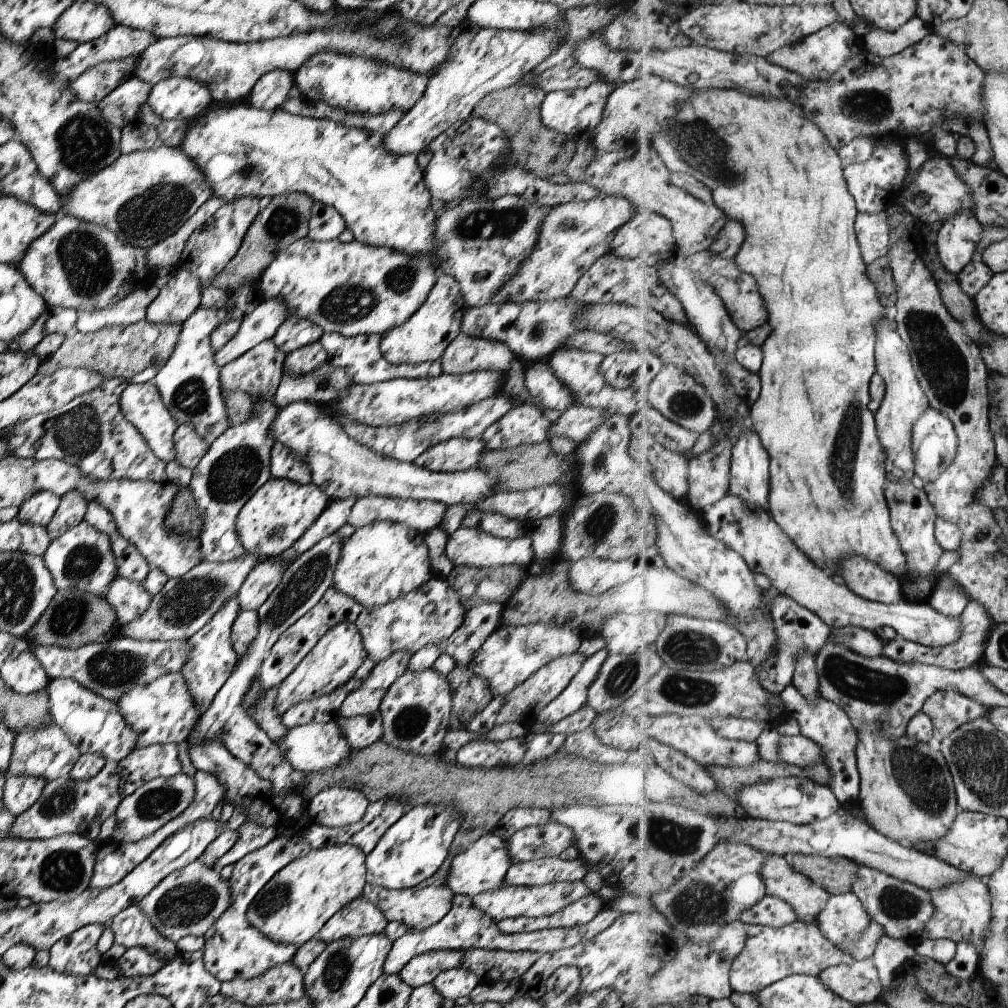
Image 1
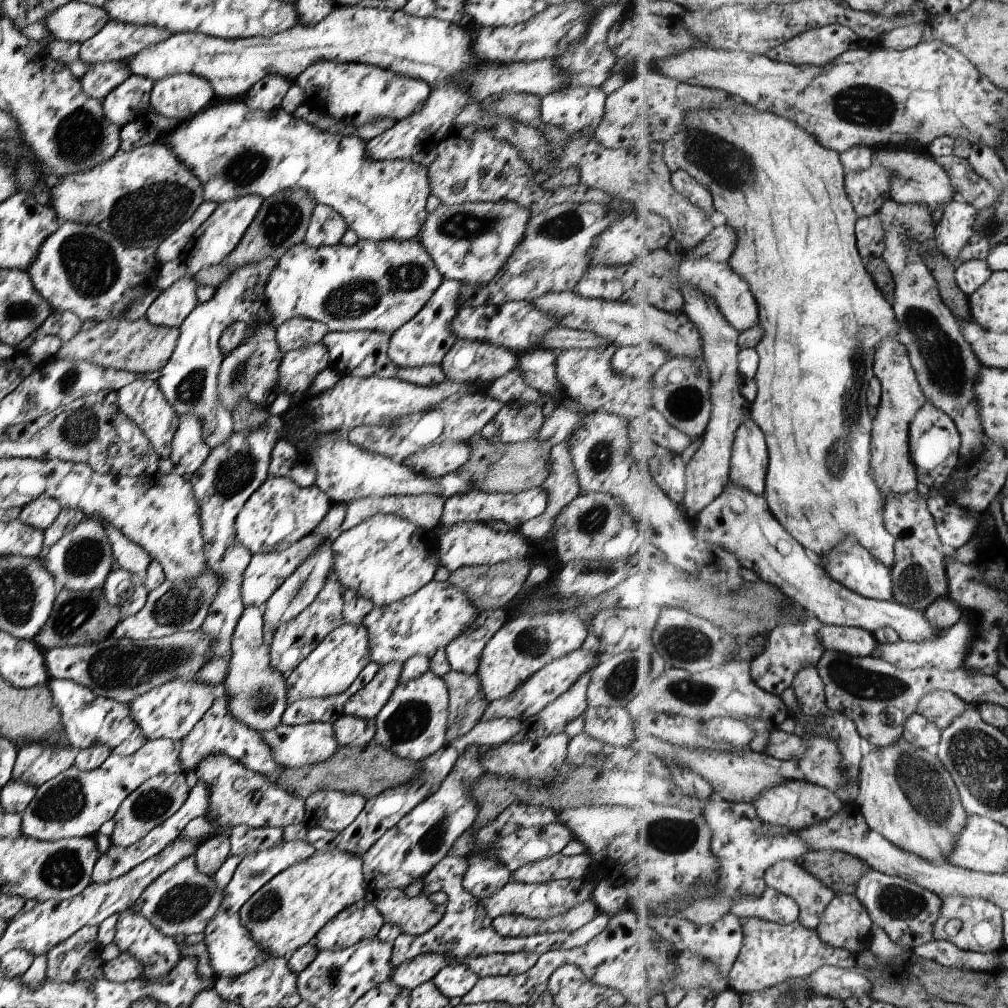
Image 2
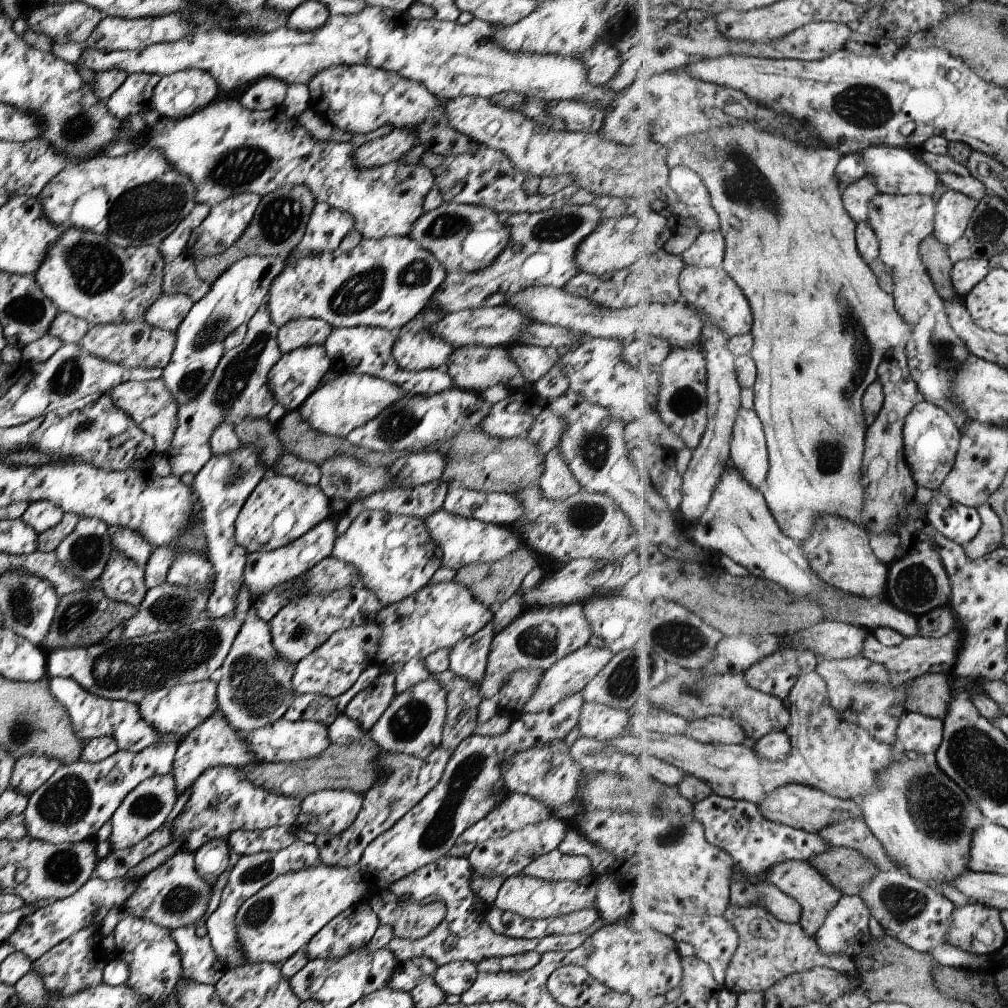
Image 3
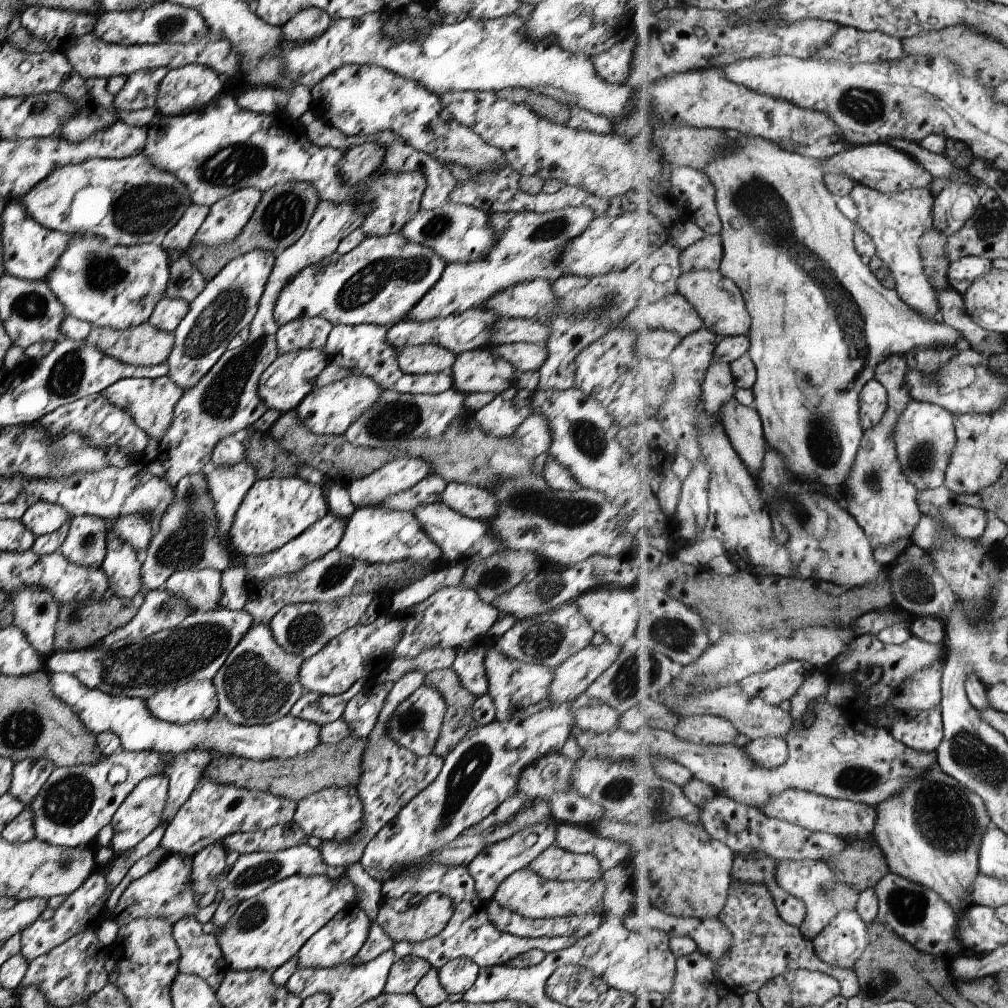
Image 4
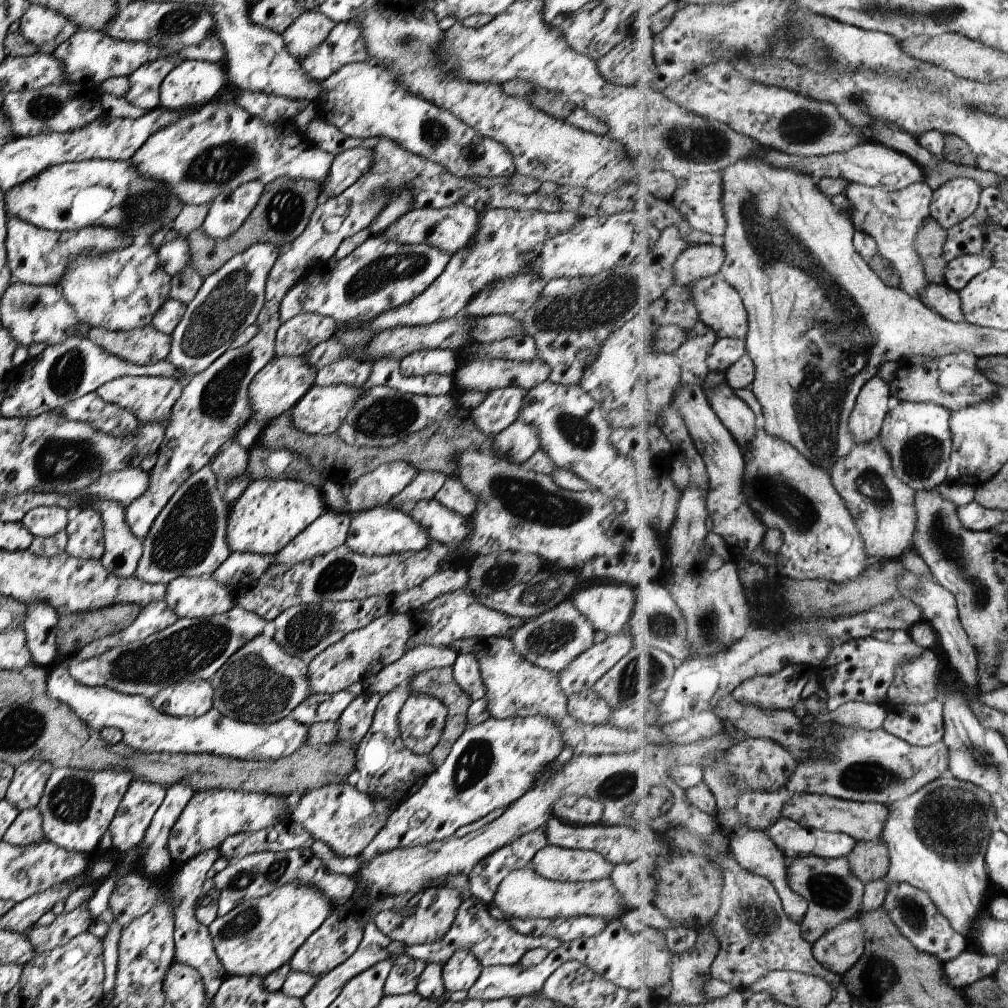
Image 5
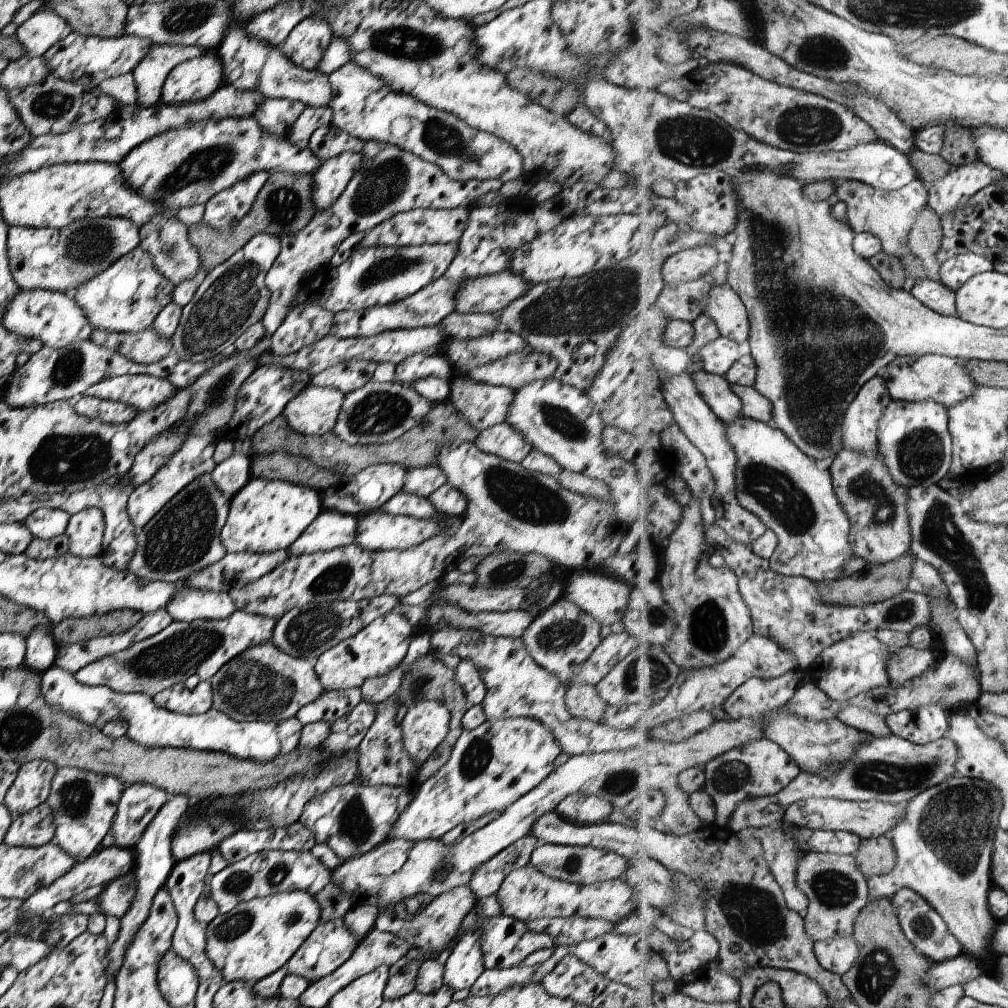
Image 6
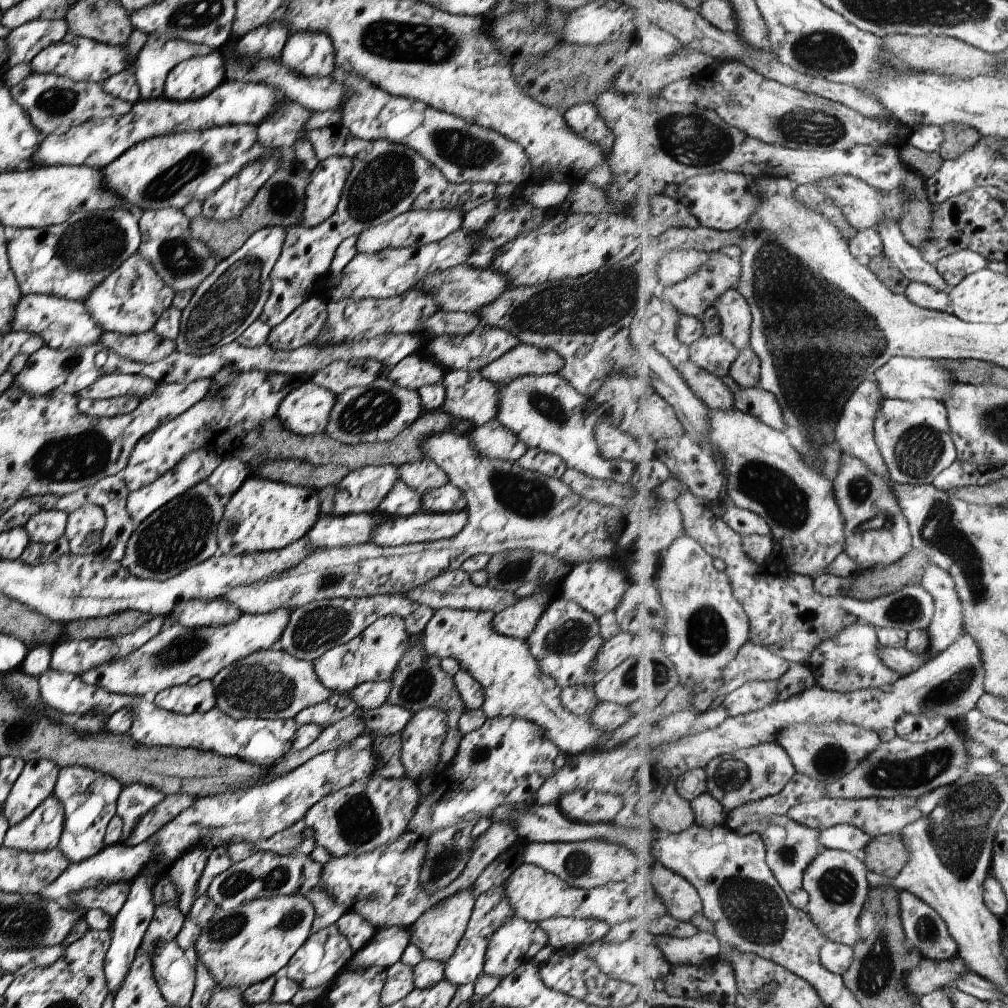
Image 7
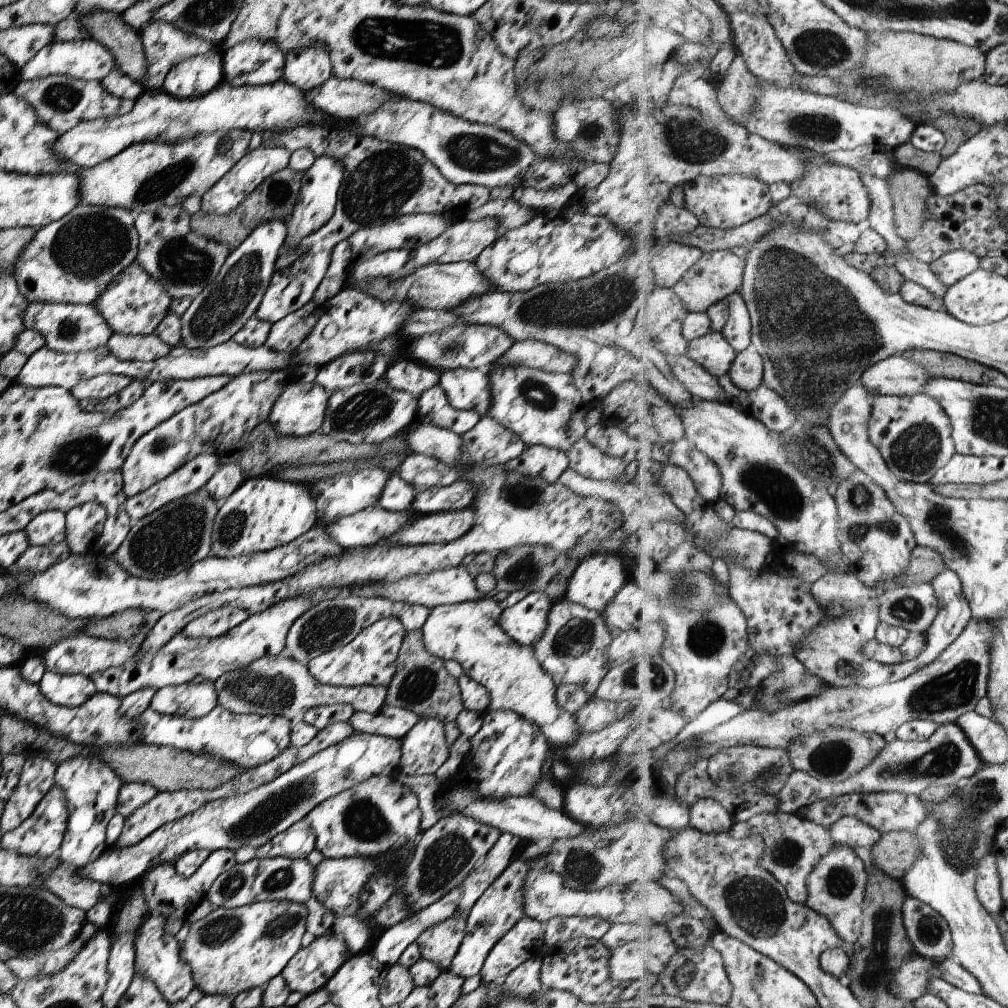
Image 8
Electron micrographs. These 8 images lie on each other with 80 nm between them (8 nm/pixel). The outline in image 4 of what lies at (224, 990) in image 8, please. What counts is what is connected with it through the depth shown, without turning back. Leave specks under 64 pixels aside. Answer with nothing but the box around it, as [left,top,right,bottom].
[201,874,354,972]

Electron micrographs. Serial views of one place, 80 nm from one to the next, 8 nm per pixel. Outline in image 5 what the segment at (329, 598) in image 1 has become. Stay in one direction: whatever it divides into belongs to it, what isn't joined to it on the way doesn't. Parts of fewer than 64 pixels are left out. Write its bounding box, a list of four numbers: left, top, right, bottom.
[272,595,391,664]

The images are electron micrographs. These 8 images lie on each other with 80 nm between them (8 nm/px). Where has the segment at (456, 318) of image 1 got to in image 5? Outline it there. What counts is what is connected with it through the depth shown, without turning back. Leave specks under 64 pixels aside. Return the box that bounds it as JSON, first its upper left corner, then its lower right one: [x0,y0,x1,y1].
[399,349,459,377]

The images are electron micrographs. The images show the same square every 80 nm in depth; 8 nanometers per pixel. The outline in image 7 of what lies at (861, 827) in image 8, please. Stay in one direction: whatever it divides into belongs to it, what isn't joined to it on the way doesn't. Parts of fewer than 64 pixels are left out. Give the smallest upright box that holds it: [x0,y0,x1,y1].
[822,823,874,854]

